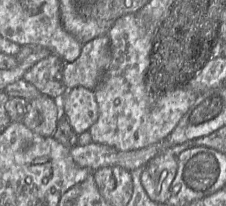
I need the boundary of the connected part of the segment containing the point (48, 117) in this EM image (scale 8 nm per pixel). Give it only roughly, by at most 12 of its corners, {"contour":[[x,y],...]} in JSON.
{"contour":[[55,99],[28,101],[21,122],[32,132],[53,137],[59,120]]}

